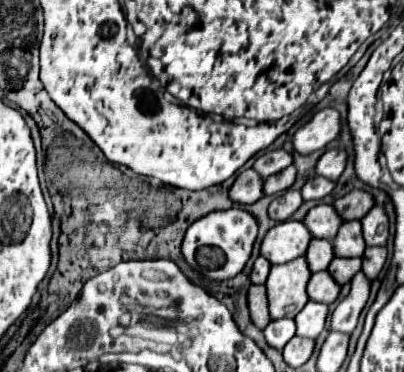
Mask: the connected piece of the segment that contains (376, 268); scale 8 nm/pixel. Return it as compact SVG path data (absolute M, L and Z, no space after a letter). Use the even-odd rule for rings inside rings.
M375 246L375 248L367 248L363 254L363 272L369 280L375 280L377 274L381 272L381 268L385 266L387 260L387 250L385 246Z

